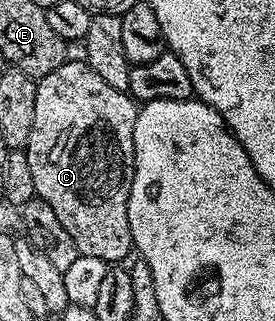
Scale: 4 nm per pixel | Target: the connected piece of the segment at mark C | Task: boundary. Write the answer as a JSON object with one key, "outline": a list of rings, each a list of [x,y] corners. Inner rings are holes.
{"outline":[[[66,61],[37,82],[35,120],[24,148],[27,164],[31,164],[31,177],[35,179],[36,197],[55,208],[55,216],[59,216],[71,240],[75,240],[78,254],[99,256],[99,260],[110,264],[118,264],[134,249],[131,224],[127,224],[127,200],[133,183],[133,137],[138,109],[138,103],[126,91],[111,88],[88,62]]]}

